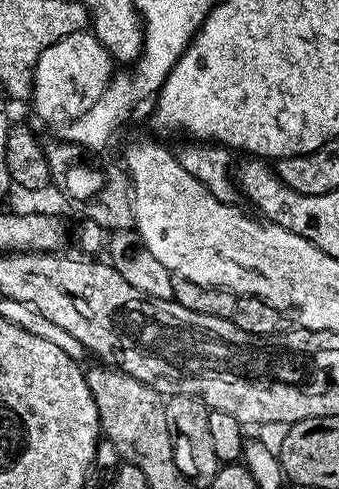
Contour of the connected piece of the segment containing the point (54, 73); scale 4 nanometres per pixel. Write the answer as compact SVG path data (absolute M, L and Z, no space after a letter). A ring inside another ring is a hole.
M93 31L73 32L40 54L34 67L34 87L32 101L38 116L50 120L57 112L63 112L66 118L84 114L104 94L116 72L116 61L109 50L100 43Z

